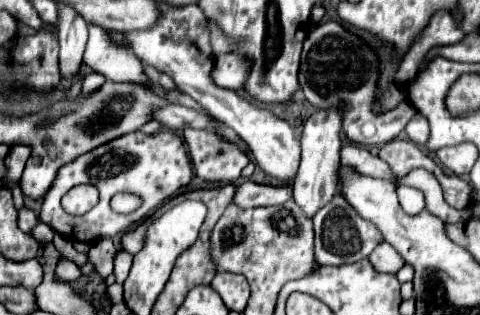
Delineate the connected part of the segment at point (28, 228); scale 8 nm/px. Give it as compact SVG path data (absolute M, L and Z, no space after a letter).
M20 209L20 213L18 213L18 225L20 225L20 229L24 231L24 233L32 233L32 229L36 227L36 215L34 215L34 211L30 211L30 209Z

